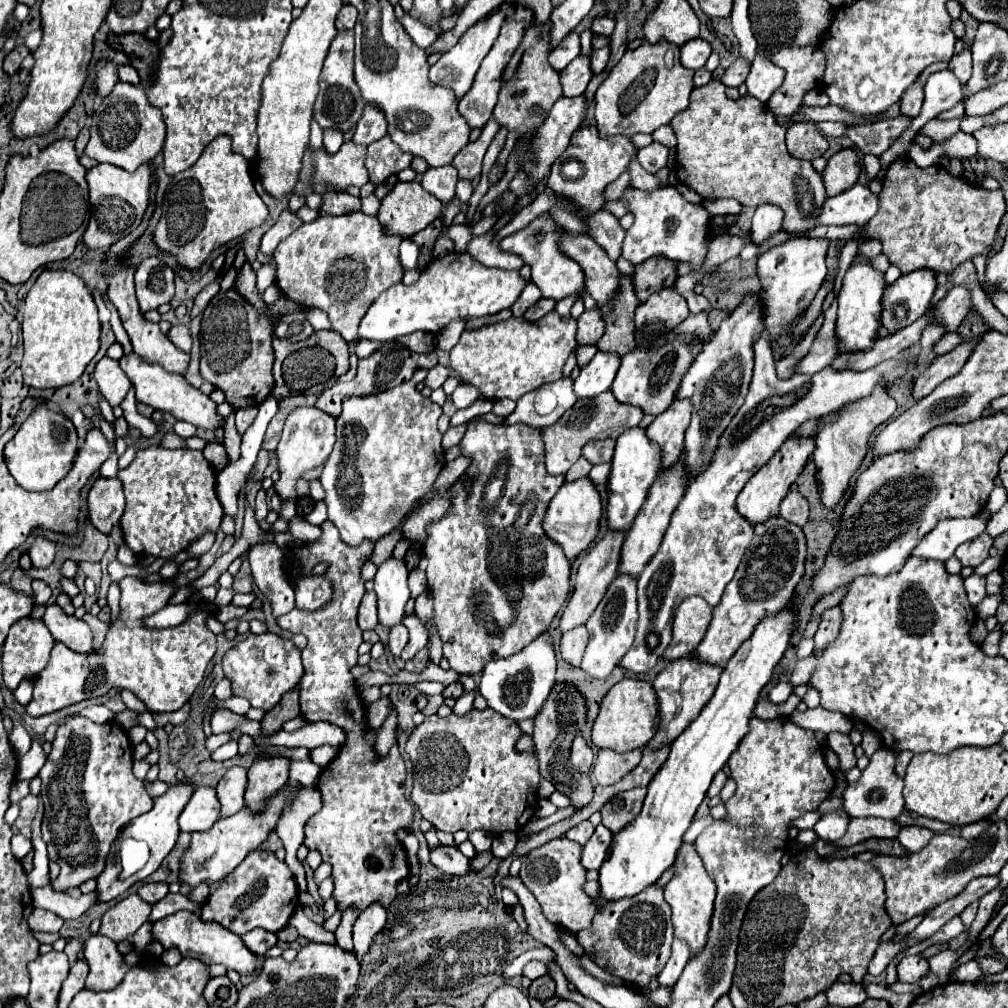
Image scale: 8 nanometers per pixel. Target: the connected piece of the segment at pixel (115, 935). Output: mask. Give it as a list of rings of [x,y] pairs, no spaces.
[[[128,895],[104,913],[98,933],[120,943],[134,935],[142,927],[142,923],[148,921],[150,909],[152,907],[138,895]]]

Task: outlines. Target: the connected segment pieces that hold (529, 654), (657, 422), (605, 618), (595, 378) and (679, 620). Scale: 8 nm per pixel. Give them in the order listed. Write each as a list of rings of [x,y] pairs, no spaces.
[[[544,631],[544,633],[540,633],[540,637],[530,641],[518,653],[504,657],[504,659],[490,661],[482,671],[480,695],[488,701],[490,709],[494,709],[496,713],[500,713],[512,721],[532,719],[540,711],[552,685],[556,683],[554,673],[556,673],[554,639],[552,639],[550,631]]]
[[[674,399],[672,405],[664,413],[660,413],[646,429],[646,435],[664,451],[662,469],[670,467],[680,457],[680,451],[684,447],[684,433],[690,425],[692,411],[694,407],[690,399]]]
[[[618,573],[616,579],[608,585],[604,599],[592,613],[592,617],[586,623],[586,629],[590,633],[590,641],[582,659],[582,669],[596,677],[596,679],[606,679],[610,671],[620,663],[624,653],[632,647],[634,633],[636,633],[636,621],[638,621],[638,611],[636,611],[636,579],[624,573]]]
[[[598,351],[594,359],[582,367],[580,375],[574,381],[576,397],[586,399],[586,397],[596,397],[604,389],[610,389],[616,373],[620,367],[620,355],[618,353],[608,353],[608,351]]]
[[[690,597],[682,601],[682,605],[676,609],[672,641],[664,651],[663,659],[674,661],[690,656],[704,639],[710,619],[712,619],[712,607],[702,597]]]

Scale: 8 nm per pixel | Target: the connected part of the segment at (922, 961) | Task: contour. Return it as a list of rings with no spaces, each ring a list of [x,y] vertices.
[[[922,955],[904,957],[898,963],[898,979],[902,983],[918,983],[928,973],[930,973],[930,965],[928,965],[928,959]]]

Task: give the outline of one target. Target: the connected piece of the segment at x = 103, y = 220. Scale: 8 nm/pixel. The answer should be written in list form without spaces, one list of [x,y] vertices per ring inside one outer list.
[[[98,163],[96,167],[88,169],[86,181],[90,187],[90,205],[92,217],[88,229],[82,237],[84,245],[90,249],[106,249],[118,239],[130,235],[142,221],[144,211],[148,207],[148,187],[150,187],[150,167],[140,165],[134,173],[128,173],[110,163]]]

